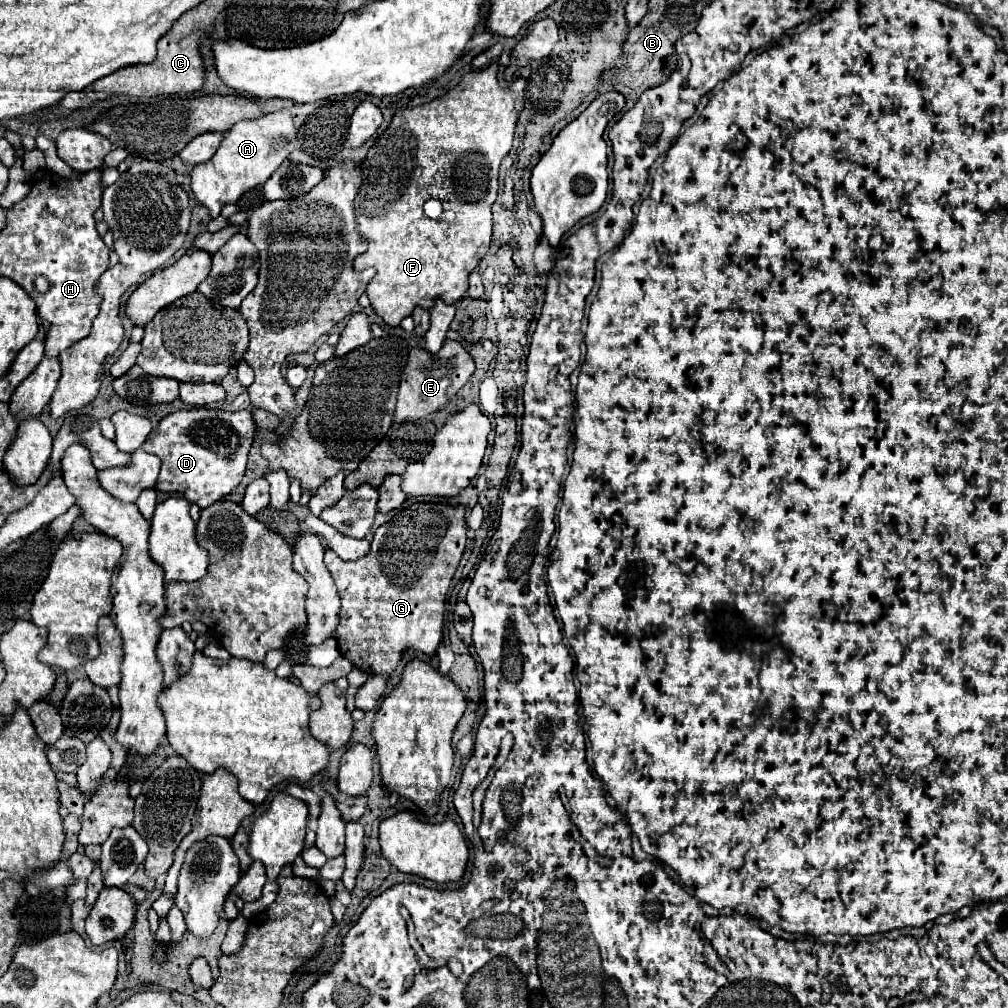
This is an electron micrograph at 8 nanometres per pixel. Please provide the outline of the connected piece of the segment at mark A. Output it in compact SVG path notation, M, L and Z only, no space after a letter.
M287 110L265 114L257 120L245 120L235 124L223 138L215 156L203 164L193 166L191 170L191 190L197 204L207 206L211 218L221 214L225 204L235 204L247 190L261 186L269 176L289 158L295 148L295 126Z

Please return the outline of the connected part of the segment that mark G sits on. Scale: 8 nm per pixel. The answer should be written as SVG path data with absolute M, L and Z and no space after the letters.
M413 504L393 516L391 522L379 526L371 540L371 550L363 558L343 562L331 550L325 552L325 566L331 572L339 596L341 614L337 626L339 652L367 674L381 674L389 678L403 658L403 652L413 648L433 656L443 640L445 596L453 574L459 566L467 544L465 536L465 508L445 504Z

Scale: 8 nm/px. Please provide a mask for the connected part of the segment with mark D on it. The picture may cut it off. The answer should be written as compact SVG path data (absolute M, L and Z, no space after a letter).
M193 408L167 414L141 448L161 458L161 472L155 490L179 494L191 504L207 508L231 494L243 480L253 436L255 422L247 410L227 412L217 408Z

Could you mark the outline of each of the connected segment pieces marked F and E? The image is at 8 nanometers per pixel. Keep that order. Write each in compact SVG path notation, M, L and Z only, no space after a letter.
M491 64L491 66L483 68L483 70L477 70L477 72L469 72L443 98L437 98L433 102L421 104L421 106L411 108L411 110L405 110L405 112L395 112L389 128L377 138L377 142L369 150L367 158L359 164L361 170L363 170L363 184L361 184L359 194L355 198L355 218L357 218L359 230L369 240L369 248L367 248L365 254L361 254L361 256L355 258L353 268L355 270L363 270L363 268L369 268L369 266L377 268L377 276L367 286L367 296L371 300L371 306L373 306L375 314L381 316L385 324L399 326L401 320L413 312L413 306L431 308L435 304L435 300L443 300L447 304L455 304L457 300L461 300L465 296L467 284L469 284L469 274L483 260L483 256L487 254L489 244L491 244L491 226L493 226L493 222L491 222L491 206L493 206L493 202L497 198L497 172L499 172L501 160L511 150L515 124L517 124L519 112L525 106L523 90L525 90L525 80L523 78L515 80L509 88L501 88L499 82L497 82L497 68L495 68L495 64Z
M447 340L437 354L429 354L421 346L409 350L409 362L401 374L399 390L397 390L397 406L395 406L395 422L425 418L433 412L445 408L445 404L465 386L475 370L473 358L461 346L461 342Z

